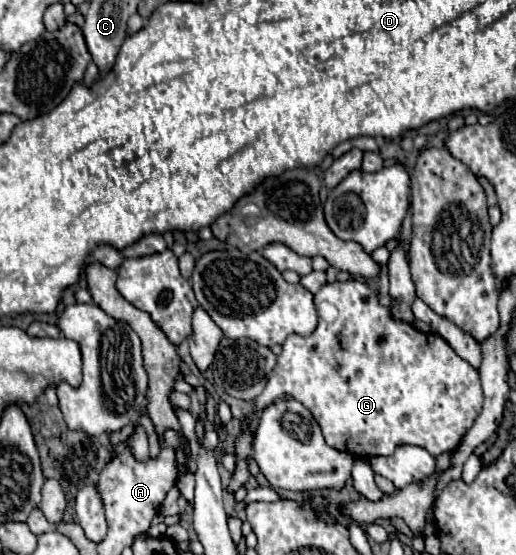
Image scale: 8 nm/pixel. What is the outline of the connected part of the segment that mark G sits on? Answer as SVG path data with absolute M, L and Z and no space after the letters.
M361 279L323 285L315 295L315 305L319 313L317 329L309 337L287 337L271 379L255 399L255 411L263 411L277 397L293 397L313 413L325 441L353 457L391 455L399 445L419 445L437 457L461 441L481 413L483 391L477 369L457 357L445 339L391 319L387 307L379 305L375 291Z

